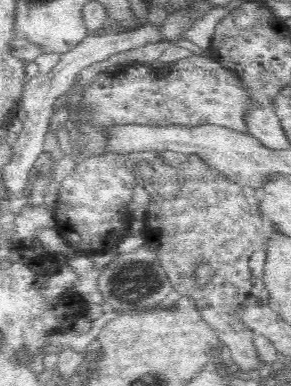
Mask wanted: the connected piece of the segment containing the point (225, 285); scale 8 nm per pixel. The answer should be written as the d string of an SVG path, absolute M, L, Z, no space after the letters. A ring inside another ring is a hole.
M162 150L160 156L175 168L180 188L173 199L149 192L145 226L148 226L150 238L146 242L150 244L152 238L158 242L158 262L164 268L170 286L174 286L174 292L178 292L180 296L192 296L198 302L200 314L230 348L234 362L242 370L260 368L264 363L260 364L262 360L256 356L254 334L244 330L244 326L238 326L234 312L244 306L244 300L251 294L252 284L246 282L250 278L250 254L254 254L256 250L266 250L275 228L270 226L270 222L260 218L259 202L254 198L254 188L240 186L227 179L196 154ZM158 234L168 234L172 238L158 238ZM204 262L214 264L216 276L214 282L200 290L192 278L192 268L194 264Z

